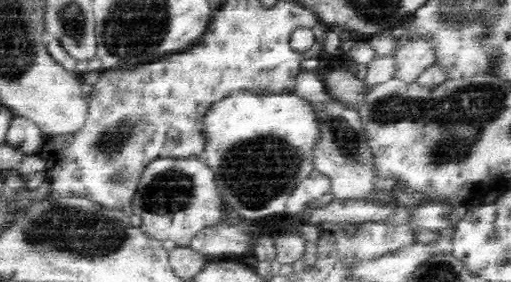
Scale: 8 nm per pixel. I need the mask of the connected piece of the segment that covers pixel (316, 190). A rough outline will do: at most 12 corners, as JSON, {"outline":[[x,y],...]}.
{"outline":[[318,169],[293,189],[285,215],[331,193],[330,176]]}

